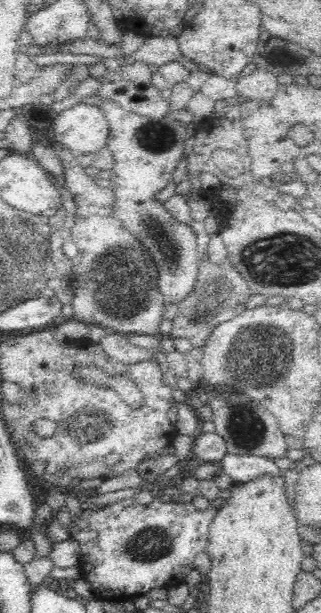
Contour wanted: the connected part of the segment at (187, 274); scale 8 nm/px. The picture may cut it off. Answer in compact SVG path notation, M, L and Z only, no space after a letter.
M99 97L101 103L98 107L104 112L109 125L109 138L106 147L113 153L115 164L112 168L112 176L107 184L113 191L113 215L121 223L121 227L129 229L151 253L158 270L158 288L162 299L166 304L179 305L196 286L197 276L200 269L200 255L197 252L197 241L194 230L189 225L183 224L173 218L165 210L164 204L155 199L155 195L169 184L177 162L183 155L183 142L188 138L187 125L177 122L165 115L160 119L152 119L126 111L119 103L105 97Z

